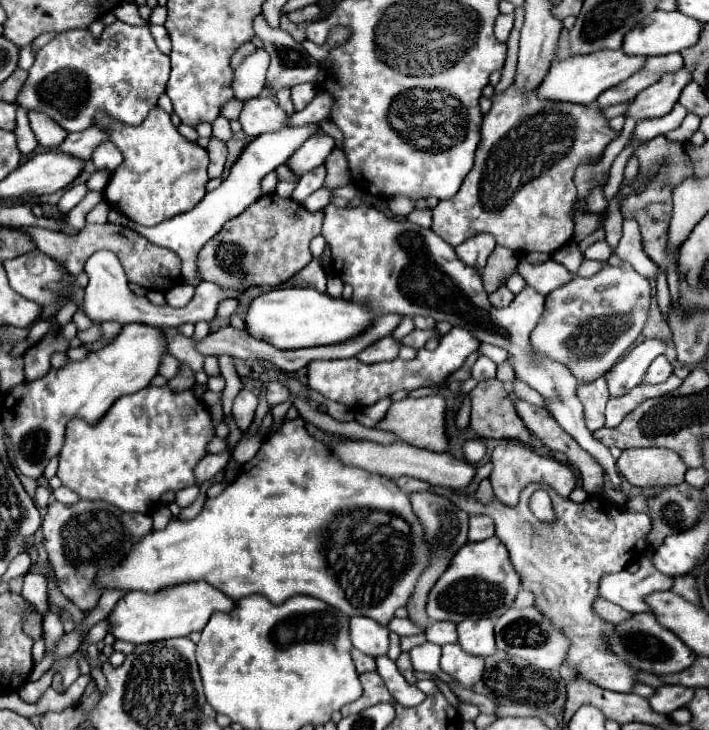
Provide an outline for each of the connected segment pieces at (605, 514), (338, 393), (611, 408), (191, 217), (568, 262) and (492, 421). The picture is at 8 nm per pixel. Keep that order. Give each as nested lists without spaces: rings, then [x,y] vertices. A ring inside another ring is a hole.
[[[529,483],[521,491],[521,499],[515,507],[507,507],[499,499],[481,503],[475,497],[467,497],[455,489],[433,491],[447,495],[459,509],[467,511],[469,515],[483,513],[495,521],[497,537],[505,543],[511,563],[521,575],[523,589],[535,593],[535,607],[539,607],[571,639],[571,649],[565,663],[577,667],[583,679],[603,689],[629,693],[635,685],[635,669],[625,661],[619,661],[615,655],[609,655],[607,635],[611,633],[613,625],[593,613],[593,601],[599,597],[599,579],[605,573],[623,571],[631,561],[635,561],[639,549],[641,553],[645,551],[647,535],[651,531],[651,517],[647,517],[647,513],[619,509],[599,497],[591,497],[583,503],[573,503],[571,499],[561,499],[551,489],[549,495],[557,513],[557,521],[553,525],[545,525],[537,521],[527,507],[529,495],[535,489],[551,487],[545,487],[545,483]]]
[[[453,327],[447,335],[439,339],[437,349],[427,351],[419,349],[413,361],[383,361],[373,365],[363,365],[355,357],[335,359],[335,361],[311,361],[309,363],[309,387],[323,393],[327,399],[345,405],[347,409],[363,409],[385,397],[391,397],[395,391],[413,391],[419,387],[435,387],[443,383],[451,373],[455,373],[465,359],[477,351],[479,341],[463,327]]]
[[[671,375],[665,383],[659,385],[637,385],[631,391],[627,391],[627,395],[621,397],[611,397],[607,403],[607,425],[615,425],[621,423],[623,417],[627,415],[629,409],[635,409],[641,401],[649,399],[649,397],[661,397],[667,395],[671,391],[675,391],[681,385],[681,379],[677,375]]]
[[[309,123],[309,125],[303,125],[303,127],[283,127],[283,131],[275,131],[275,133],[267,133],[267,135],[259,135],[255,141],[251,141],[241,157],[237,159],[237,163],[231,167],[229,171],[229,177],[223,179],[223,183],[209,191],[205,195],[205,199],[191,211],[187,213],[181,213],[173,219],[167,219],[159,225],[153,225],[153,227],[143,227],[131,219],[127,219],[123,213],[119,213],[117,209],[111,209],[109,211],[109,221],[111,223],[121,223],[121,225],[127,225],[131,229],[135,229],[137,233],[141,233],[143,237],[151,239],[151,243],[155,243],[155,239],[159,239],[161,247],[165,249],[171,249],[175,251],[181,261],[183,261],[183,281],[189,283],[189,285],[199,285],[201,283],[201,277],[197,273],[197,253],[199,249],[213,237],[219,233],[219,229],[223,227],[225,221],[237,217],[245,207],[249,207],[251,203],[255,203],[259,197],[261,197],[261,179],[273,171],[273,167],[277,167],[279,163],[285,163],[287,157],[305,141],[313,135],[313,131],[317,129],[317,125]]]
[[[571,241],[571,243],[567,243],[565,247],[561,247],[559,251],[555,251],[555,253],[551,255],[551,259],[557,261],[557,263],[561,263],[561,265],[565,265],[571,273],[577,273],[579,265],[581,265],[581,261],[583,261],[583,255],[579,253],[577,243]]]
[[[497,379],[481,381],[469,393],[469,397],[471,397],[471,405],[473,405],[473,411],[471,411],[471,429],[479,437],[485,437],[485,439],[517,439],[517,441],[521,441],[525,445],[541,447],[541,441],[539,439],[531,439],[529,429],[523,425],[523,421],[515,413],[515,407],[513,407],[511,399],[507,399],[507,387],[501,381],[497,381]]]

